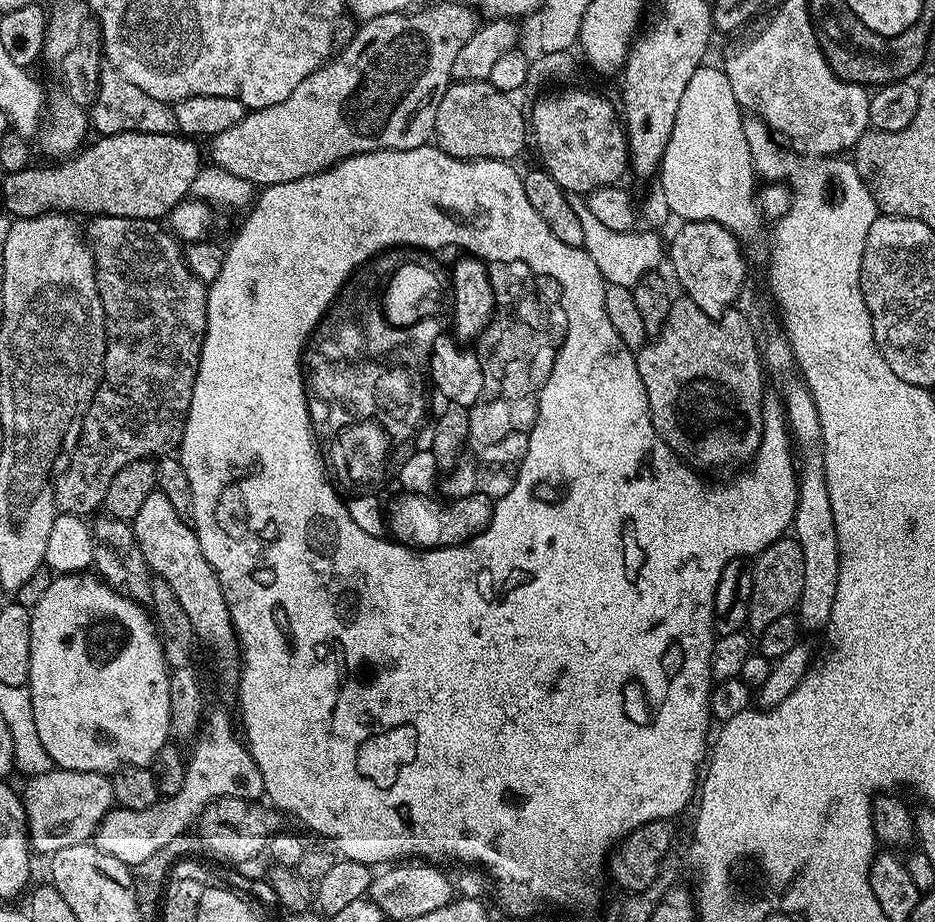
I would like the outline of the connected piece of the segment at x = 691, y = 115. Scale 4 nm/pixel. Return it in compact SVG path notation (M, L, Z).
M702 66L690 78L670 142L660 163L658 188L664 192L673 217L681 221L710 220L731 230L745 245L765 239L765 217L758 199L758 177L752 167L750 146L744 133L745 117L734 98L723 67Z

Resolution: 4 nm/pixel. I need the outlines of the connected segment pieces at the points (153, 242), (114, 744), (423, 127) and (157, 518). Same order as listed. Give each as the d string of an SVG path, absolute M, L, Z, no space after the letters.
M97 216L89 219L89 221L89 224L86 224L86 236L90 241L92 256L96 259L96 281L98 282L100 301L104 307L104 335L106 337L104 342L104 370L100 378L100 385L97 386L96 393L92 399L92 404L84 415L76 449L70 454L67 466L62 469L54 480L57 509L60 512L69 512L75 516L85 518L91 517L103 505L106 498L106 490L110 486L114 474L118 474L118 470L122 470L122 466L126 466L135 460L163 458L175 453L179 449L180 440L184 436L184 427L188 421L188 411L190 410L192 395L194 394L196 375L200 369L200 351L204 345L206 306L208 305L208 289L206 284L188 269L177 237L171 231L165 230L163 232L159 228L161 225L157 221L118 218L117 216Z
M74 572L57 575L50 582L46 594L31 609L30 622L30 674L26 687L32 694L34 723L38 736L46 753L57 769L69 772L103 772L111 774L125 764L128 766L148 766L155 761L163 744L169 743L171 726L170 682L169 669L164 660L160 634L153 617L140 604L128 599L123 593L117 592L105 583L99 575Z
M432 4L429 8L420 6L415 10L391 12L385 16L376 16L372 20L363 21L359 25L361 28L357 30L356 37L341 52L339 49L317 72L310 74L302 82L298 82L298 87L294 90L294 94L290 94L290 98L286 98L282 102L274 102L274 106L249 111L242 118L242 122L238 122L238 126L211 137L211 163L215 167L224 168L238 178L249 180L253 186L267 186L269 184L281 184L282 182L294 182L303 176L312 176L315 172L325 171L338 161L357 156L360 152L410 150L429 143L436 131L436 102L442 98L442 94L446 94L449 84L453 83L454 54L458 54L458 50L462 50L465 40L470 39L478 27L478 21L472 17L473 9L469 8L464 4Z
M159 490L152 492L150 498L146 498L146 502L142 502L138 514L130 523L132 532L136 535L136 545L142 550L145 562L151 568L151 575L160 577L170 584L175 597L178 598L179 605L186 610L187 617L190 618L195 639L200 642L205 640L208 643L209 650L216 655L216 668L220 671L221 678L226 683L235 685L240 678L236 631L232 625L230 610L226 606L226 598L222 594L222 586L218 582L218 574L214 570L214 566L210 566L210 562L206 562L206 554L202 554L202 546L196 537L195 527L189 521L178 518L178 513L175 512L174 506L170 506L166 494L162 494Z

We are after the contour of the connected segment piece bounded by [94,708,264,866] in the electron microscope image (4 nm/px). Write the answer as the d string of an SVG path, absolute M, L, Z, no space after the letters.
M220 708L214 709L213 712L211 709L204 716L199 733L195 737L194 744L196 744L196 749L193 750L192 756L190 752L190 755L187 757L186 764L190 769L190 774L185 775L182 790L178 790L178 794L161 799L153 804L151 808L113 807L104 821L96 828L94 847L102 850L102 854L110 854L126 865L135 866L146 862L146 858L150 858L150 854L158 854L158 850L162 850L162 846L177 843L181 839L180 835L191 824L193 827L197 823L201 810L220 796L242 798L249 802L259 801L264 796L262 770L258 770L251 752L248 751L245 741L241 739L238 732L237 736L235 730L232 729L231 718Z

